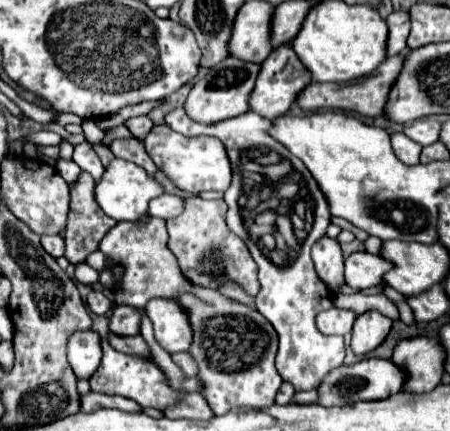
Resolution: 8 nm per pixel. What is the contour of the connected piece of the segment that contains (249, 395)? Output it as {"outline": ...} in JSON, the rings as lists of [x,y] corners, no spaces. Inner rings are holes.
{"outline":[[[145,217],[139,221],[119,221],[99,243],[99,251],[123,269],[119,281],[113,279],[111,267],[99,273],[99,283],[113,293],[117,305],[145,307],[155,297],[175,297],[189,311],[193,323],[193,347],[189,353],[199,363],[199,375],[205,381],[205,397],[215,415],[225,415],[235,407],[271,407],[275,403],[281,375],[275,369],[277,333],[271,323],[243,303],[225,299],[215,289],[191,283],[179,269],[177,257],[171,253],[165,219]]]}

